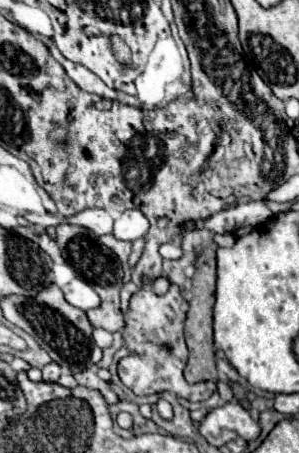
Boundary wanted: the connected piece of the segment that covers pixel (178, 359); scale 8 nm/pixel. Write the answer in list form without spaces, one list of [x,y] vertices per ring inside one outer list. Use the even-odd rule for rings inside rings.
[[[143,279],[141,289],[133,295],[123,327],[125,347],[129,347],[133,355],[123,357],[119,361],[119,377],[123,385],[129,387],[135,395],[153,395],[171,391],[187,401],[205,401],[217,389],[215,383],[189,385],[183,379],[183,369],[187,363],[187,345],[183,339],[185,311],[181,309],[181,305],[183,297],[177,285],[171,285],[165,295],[157,295],[153,293],[149,279]]]

